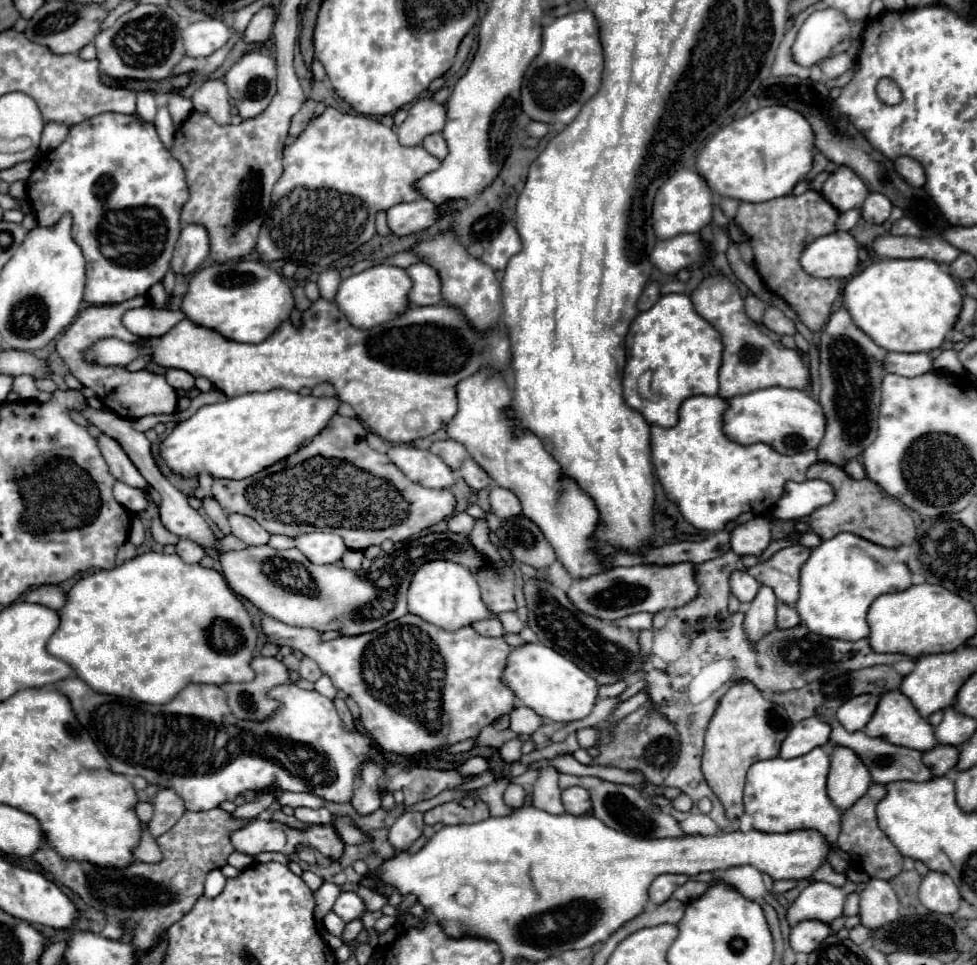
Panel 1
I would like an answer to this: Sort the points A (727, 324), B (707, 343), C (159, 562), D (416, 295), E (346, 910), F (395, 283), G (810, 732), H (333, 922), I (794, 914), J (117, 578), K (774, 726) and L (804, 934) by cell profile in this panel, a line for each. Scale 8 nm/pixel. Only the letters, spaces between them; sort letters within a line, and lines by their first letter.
A
B
C J
D
E
F
G
H
I
K
L

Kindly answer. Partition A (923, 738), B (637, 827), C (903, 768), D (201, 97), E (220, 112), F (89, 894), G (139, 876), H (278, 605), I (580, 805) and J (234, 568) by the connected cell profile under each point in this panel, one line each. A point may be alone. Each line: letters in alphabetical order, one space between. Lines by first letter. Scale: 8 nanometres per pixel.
A
B
C
D E
F G
H J
I

